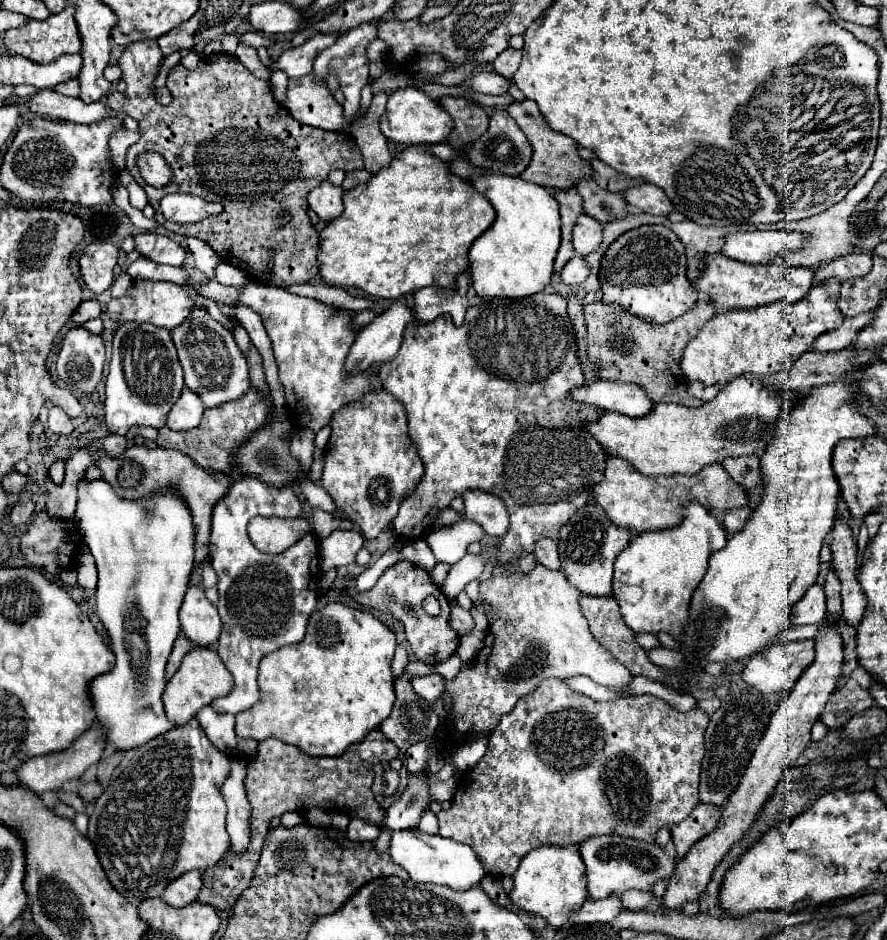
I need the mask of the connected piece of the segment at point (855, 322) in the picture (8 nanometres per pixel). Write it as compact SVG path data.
M862 313L858 317L844 319L844 323L838 329L828 331L814 341L814 351L832 353L832 351L848 349L850 343L854 343L854 335L858 335L858 331L866 327L866 323L870 323L870 313Z

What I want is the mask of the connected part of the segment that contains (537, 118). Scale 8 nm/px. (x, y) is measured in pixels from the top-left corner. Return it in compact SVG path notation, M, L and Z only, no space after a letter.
M530 99L522 101L522 103L512 103L508 107L508 113L510 117L518 123L518 127L526 133L526 137L530 139L532 147L534 147L534 157L532 157L532 163L522 171L522 179L524 181L530 181L530 183L536 183L536 185L542 185L542 187L548 187L548 189L572 189L576 187L582 179L588 179L592 177L592 165L590 161L582 161L580 155L578 155L578 145L566 137L566 135L558 135L554 133L544 117L540 115L540 111L536 109L538 105Z

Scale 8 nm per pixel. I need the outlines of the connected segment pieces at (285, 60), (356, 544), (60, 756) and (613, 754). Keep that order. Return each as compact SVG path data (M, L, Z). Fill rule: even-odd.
M324 33L314 35L314 37L308 39L304 45L292 47L292 49L284 51L284 53L280 55L280 59L276 61L274 67L286 71L288 77L302 77L302 75L306 75L306 73L312 71L312 65L314 65L316 55L318 55L322 49L330 47L336 39L338 39L336 33L332 33L332 35L324 35Z
M338 529L320 543L320 567L324 571L354 561L362 547L362 535L356 529Z
M94 723L92 729L88 729L84 735L80 735L66 751L34 757L34 759L28 759L26 763L22 763L22 767L16 771L20 775L20 785L32 789L36 795L42 795L46 791L56 791L66 781L82 777L82 773L88 767L96 765L100 761L104 749L106 749L106 727L102 727L102 723Z
M546 679L538 685L536 691L522 697L516 703L516 707L500 719L498 727L490 735L486 755L480 759L480 763L474 769L468 769L458 777L458 789L452 797L452 807L448 811L438 813L440 835L470 845L478 853L478 857L482 859L490 875L512 875L520 859L532 849L538 849L542 845L558 845L558 847L578 845L596 835L622 835L622 837L632 837L650 843L656 839L658 829L662 827L672 829L676 823L684 821L698 805L698 777L700 777L700 761L704 757L706 727L708 727L708 715L698 707L688 713L680 713L672 709L668 703L664 703L662 699L652 695L630 695L624 699L598 703L592 701L590 697L574 693L562 679Z

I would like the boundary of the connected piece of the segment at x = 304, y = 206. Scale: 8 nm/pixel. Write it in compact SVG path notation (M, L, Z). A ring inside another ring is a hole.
M154 39L128 45L118 59L118 67L122 69L122 81L128 87L124 93L110 91L104 99L112 111L124 111L128 117L138 121L140 139L134 145L130 145L126 155L126 169L130 171L130 175L134 175L134 181L136 183L142 181L140 171L136 167L136 157L142 151L156 151L164 155L164 159L170 163L174 171L172 185L164 189L156 189L150 185L144 187L148 195L148 203L156 209L156 221L164 225L168 231L206 241L222 257L224 263L240 267L252 279L258 279L266 269L274 271L274 285L306 283L314 279L320 273L320 261L318 261L320 235L308 219L308 193L314 187L318 187L322 181L326 181L332 169L354 171L364 167L362 155L354 139L348 133L324 131L324 129L298 123L286 111L284 105L274 101L268 81L254 77L238 61L238 57L228 53L214 53L214 55L200 57L200 63L194 71L188 71L182 65L174 67L166 83L174 99L168 107L162 107L156 103L154 87L152 87L160 63L162 63L162 51ZM168 193L194 193L204 197L206 201L222 203L224 211L196 225L170 223L160 213L160 199ZM280 213L288 213L290 223L278 225L276 219Z

